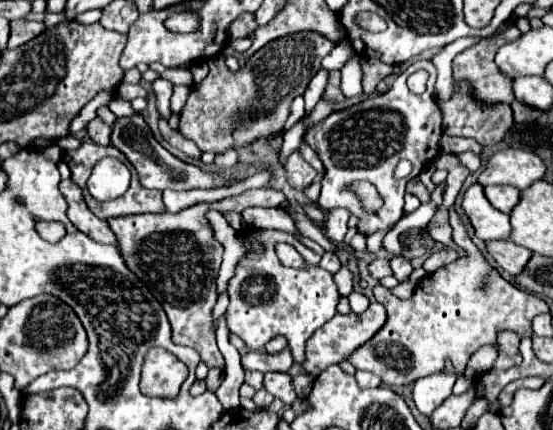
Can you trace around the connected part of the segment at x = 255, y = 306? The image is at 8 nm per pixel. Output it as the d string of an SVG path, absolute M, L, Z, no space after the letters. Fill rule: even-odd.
M246 230L246 234L254 234L248 242L244 238L246 246L252 246L254 242L264 246L262 254L252 254L250 250L240 258L234 276L228 282L229 305L226 310L226 318L232 320L234 334L238 334L248 348L258 350L264 348L264 344L274 338L276 334L282 334L288 338L288 344L292 346L292 356L298 364L304 360L304 344L312 336L316 328L326 324L336 314L338 304L338 290L332 280L332 274L318 268L320 256L306 248L294 234L282 232L282 230ZM278 242L292 244L304 260L310 264L308 270L294 270L284 268L274 252L274 246Z

